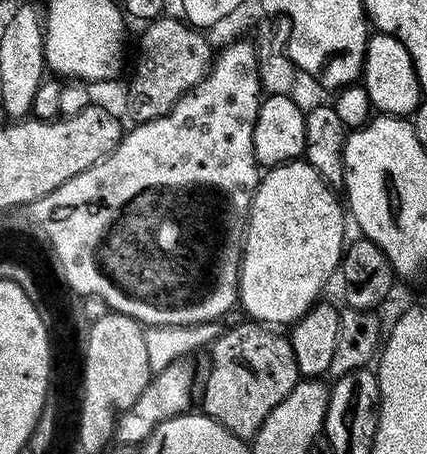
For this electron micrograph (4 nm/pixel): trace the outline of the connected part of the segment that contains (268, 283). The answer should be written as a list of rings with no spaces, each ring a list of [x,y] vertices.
[[[298,159],[295,161],[287,161],[287,162],[285,162],[284,165],[272,166],[272,168],[270,168],[268,170],[268,172],[266,172],[266,173],[269,173],[269,174],[267,174],[266,177],[264,174],[264,176],[262,176],[260,178],[260,180],[258,180],[257,190],[255,190],[253,192],[253,202],[251,203],[251,207],[249,208],[249,219],[248,219],[248,222],[245,226],[245,231],[243,234],[243,256],[241,258],[241,274],[239,275],[239,279],[237,280],[237,295],[239,298],[240,308],[242,308],[242,307],[245,308],[245,313],[247,316],[249,316],[246,318],[252,319],[254,322],[257,322],[257,323],[264,323],[266,326],[269,326],[269,327],[285,327],[285,326],[281,326],[281,325],[286,325],[286,327],[289,327],[289,326],[292,326],[294,324],[294,322],[300,320],[305,315],[305,313],[308,312],[308,310],[310,308],[312,308],[313,305],[318,303],[319,298],[322,296],[322,295],[320,295],[321,288],[323,288],[324,285],[328,283],[329,276],[331,276],[332,273],[334,276],[334,274],[336,274],[338,272],[339,266],[341,264],[341,255],[343,252],[343,246],[346,244],[346,241],[347,241],[347,236],[345,237],[345,217],[346,217],[346,221],[347,221],[347,213],[346,213],[346,210],[343,208],[342,202],[339,200],[339,197],[338,197],[339,202],[337,202],[337,197],[335,194],[333,194],[336,192],[334,192],[334,190],[331,188],[331,186],[329,186],[326,183],[326,181],[324,181],[316,173],[316,171],[314,171],[314,169],[308,163],[305,162],[304,159]]]

